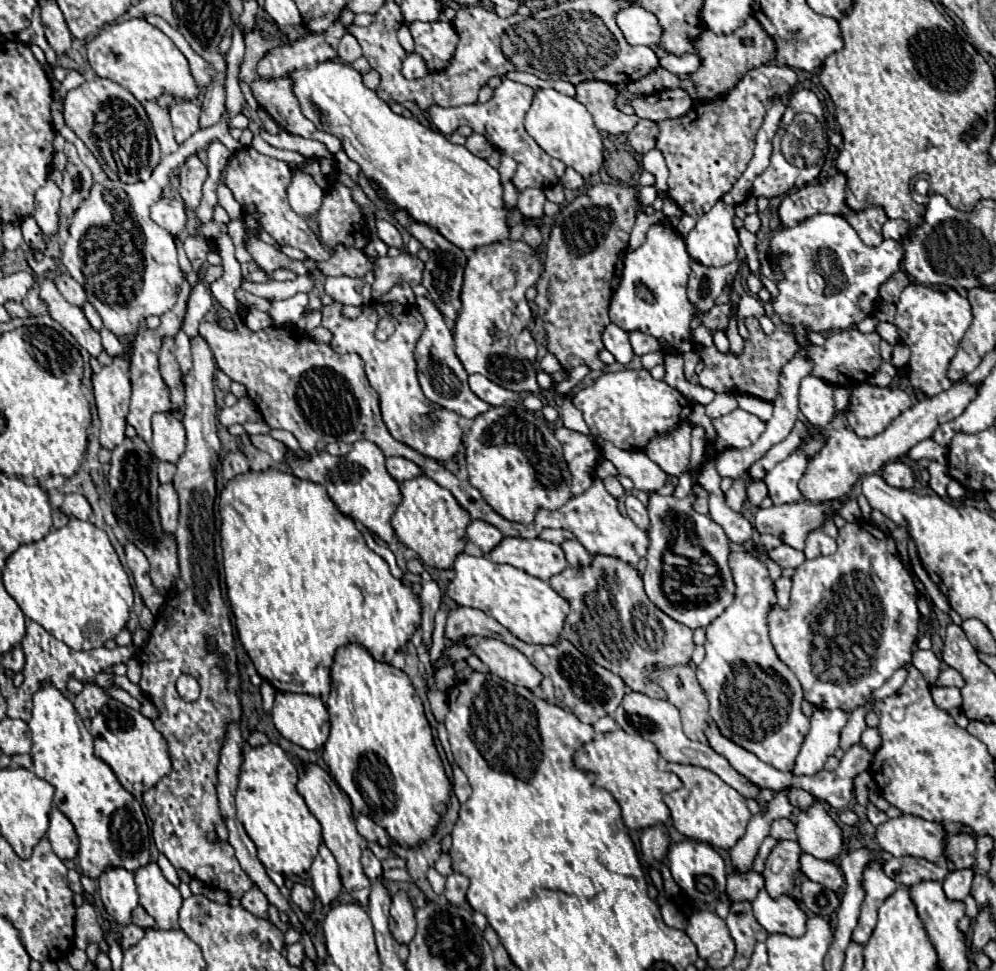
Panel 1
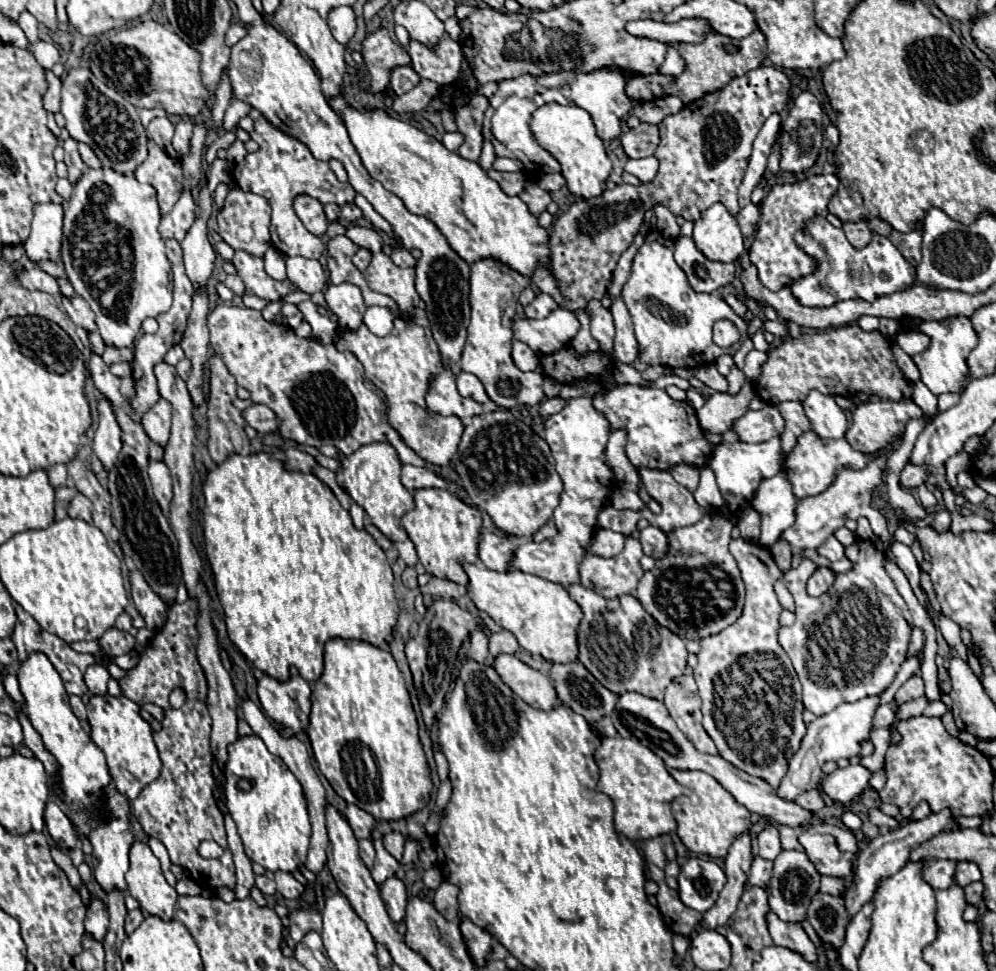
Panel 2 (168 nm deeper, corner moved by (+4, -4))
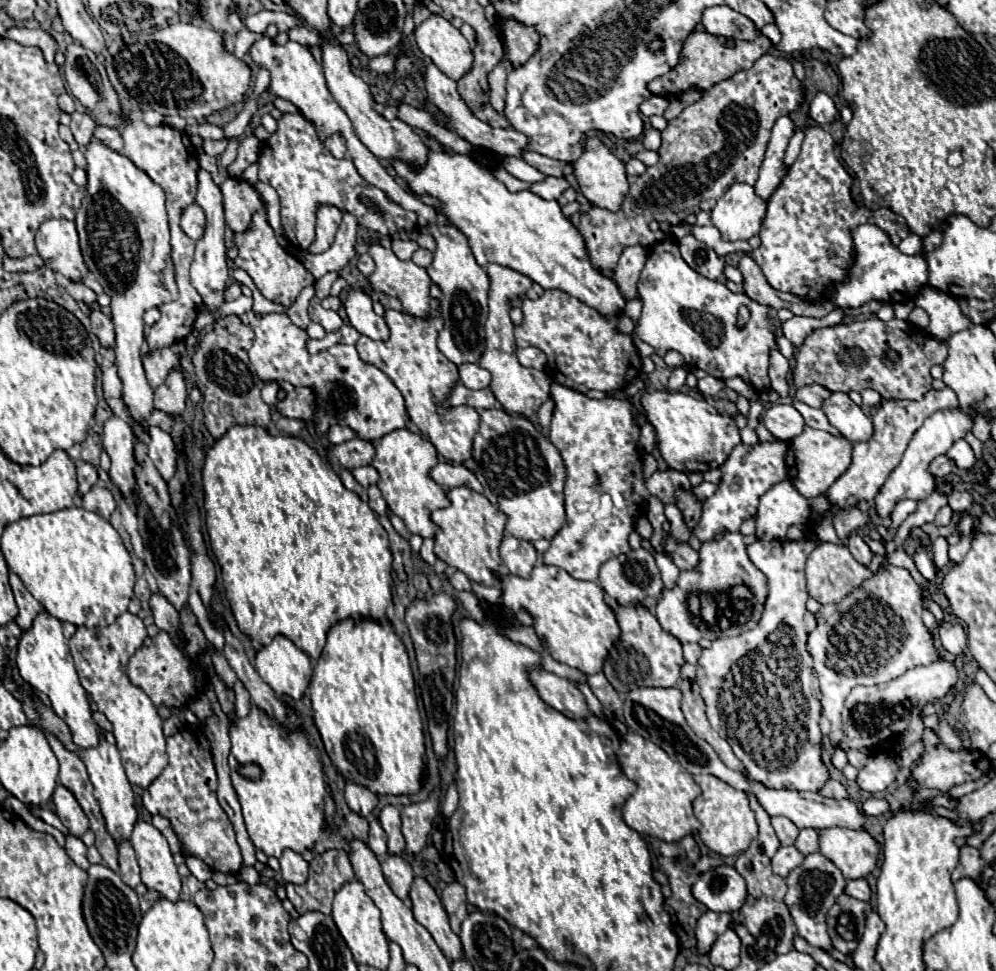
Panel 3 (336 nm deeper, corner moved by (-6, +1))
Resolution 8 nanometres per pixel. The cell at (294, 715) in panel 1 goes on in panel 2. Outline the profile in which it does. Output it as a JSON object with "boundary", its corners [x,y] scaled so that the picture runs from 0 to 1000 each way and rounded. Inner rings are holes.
{"boundary":[[[291,686],[291,698],[281,702],[269,694],[259,700],[259,719],[265,733],[283,748],[285,758],[295,758],[309,750],[311,704]]]}

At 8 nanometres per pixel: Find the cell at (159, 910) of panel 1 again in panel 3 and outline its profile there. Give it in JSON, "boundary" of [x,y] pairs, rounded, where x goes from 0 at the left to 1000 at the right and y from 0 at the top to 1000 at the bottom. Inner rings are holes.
{"boundary":[[[139,846],[135,850],[131,866],[139,883],[143,909],[149,916],[159,918],[163,926],[177,930],[181,926],[183,907],[163,858],[153,848]]]}

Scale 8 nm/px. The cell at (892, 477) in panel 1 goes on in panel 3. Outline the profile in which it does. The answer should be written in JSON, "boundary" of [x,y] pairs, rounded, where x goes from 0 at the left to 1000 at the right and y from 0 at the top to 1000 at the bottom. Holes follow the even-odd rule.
{"boundary":[[[944,469],[940,471],[936,477],[934,477],[934,487],[940,491],[940,493],[946,493],[950,491],[954,485],[956,485],[956,475],[950,471],[950,469]]]}

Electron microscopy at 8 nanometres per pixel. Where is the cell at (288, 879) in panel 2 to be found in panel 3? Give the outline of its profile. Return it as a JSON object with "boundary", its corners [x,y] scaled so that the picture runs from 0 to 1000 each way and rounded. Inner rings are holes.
{"boundary":[[[287,874],[281,883],[281,891],[281,899],[287,909],[305,909],[305,905],[309,905],[309,889],[303,885],[303,881]]]}

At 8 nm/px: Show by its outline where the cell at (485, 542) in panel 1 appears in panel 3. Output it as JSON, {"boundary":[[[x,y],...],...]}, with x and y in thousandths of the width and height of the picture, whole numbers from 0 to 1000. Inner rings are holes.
{"boundary":[[[508,551],[502,561],[502,576],[512,586],[514,592],[530,594],[540,576],[540,570],[534,563],[534,559]]]}

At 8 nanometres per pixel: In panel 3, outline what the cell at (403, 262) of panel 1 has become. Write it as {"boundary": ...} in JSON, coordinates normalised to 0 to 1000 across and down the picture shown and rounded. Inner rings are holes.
{"boundary":[[[373,252],[373,254],[369,256],[369,261],[373,263],[373,267],[376,267],[376,271],[378,271],[378,279],[369,285],[371,294],[373,294],[376,298],[380,298],[380,300],[386,300],[388,304],[400,306],[400,308],[404,310],[408,322],[412,322],[412,324],[416,324],[416,326],[424,326],[424,329],[426,329],[426,326],[432,326],[432,316],[430,316],[432,304],[430,304],[430,298],[432,298],[434,289],[432,289],[430,281],[428,281],[428,277],[426,277],[426,275],[420,275],[420,273],[414,271],[414,269],[402,269],[402,267],[394,261],[394,256],[388,256],[388,254],[384,254],[384,252]]]}

